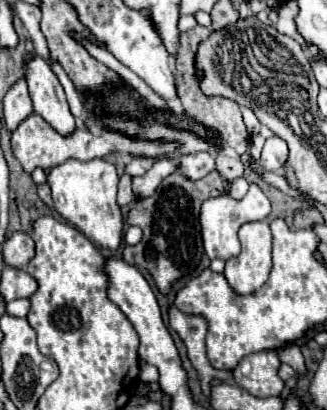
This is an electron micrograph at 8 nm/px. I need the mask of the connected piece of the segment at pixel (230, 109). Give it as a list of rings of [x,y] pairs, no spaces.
[[[179,34],[179,44],[177,44],[177,54],[175,54],[175,82],[177,82],[177,96],[185,108],[185,112],[195,118],[199,124],[207,126],[207,128],[215,128],[221,138],[237,152],[243,154],[249,146],[249,134],[245,130],[243,118],[241,118],[241,110],[233,100],[227,98],[219,98],[219,96],[205,96],[201,92],[201,88],[197,86],[197,78],[195,78],[195,66],[193,66],[193,58],[195,58],[195,50],[197,50],[197,42],[193,42],[193,34]]]

